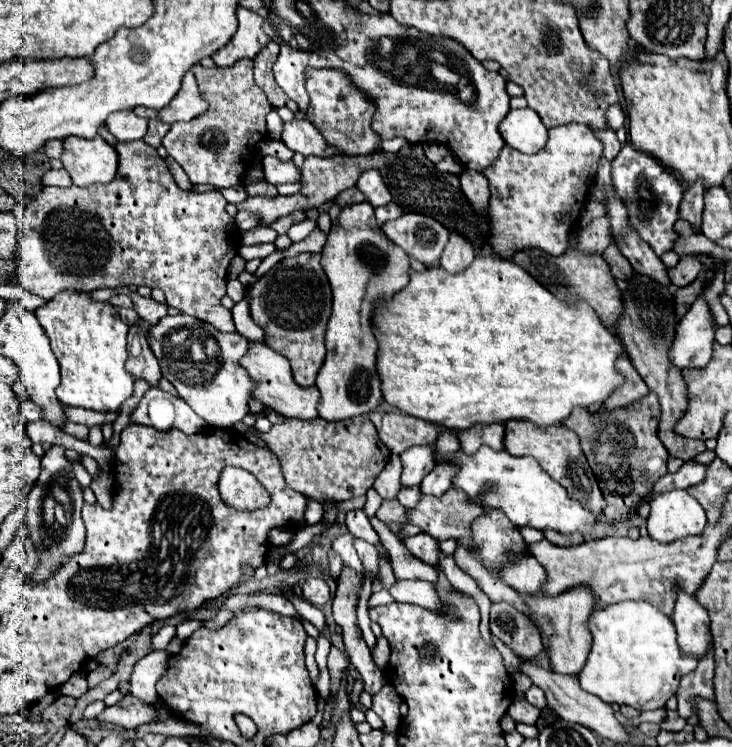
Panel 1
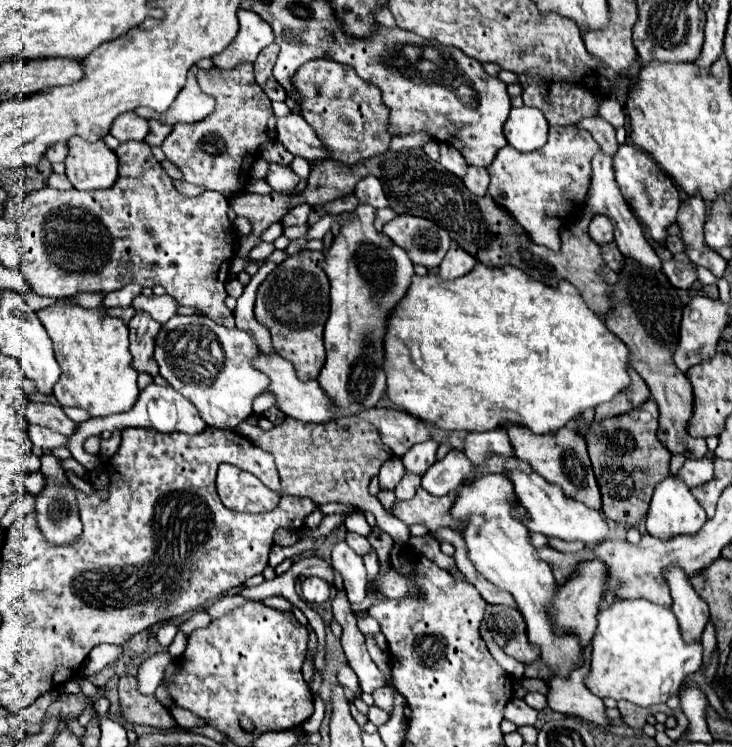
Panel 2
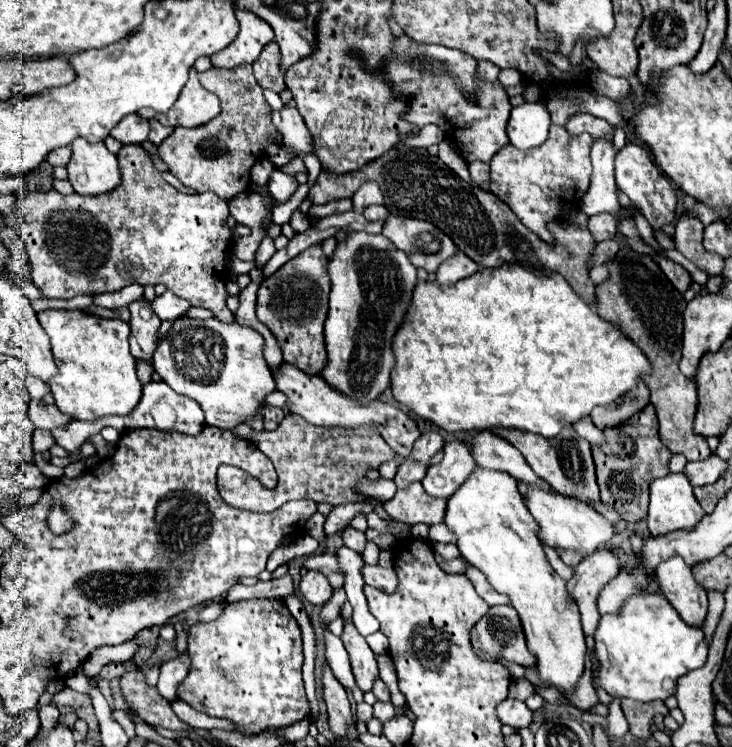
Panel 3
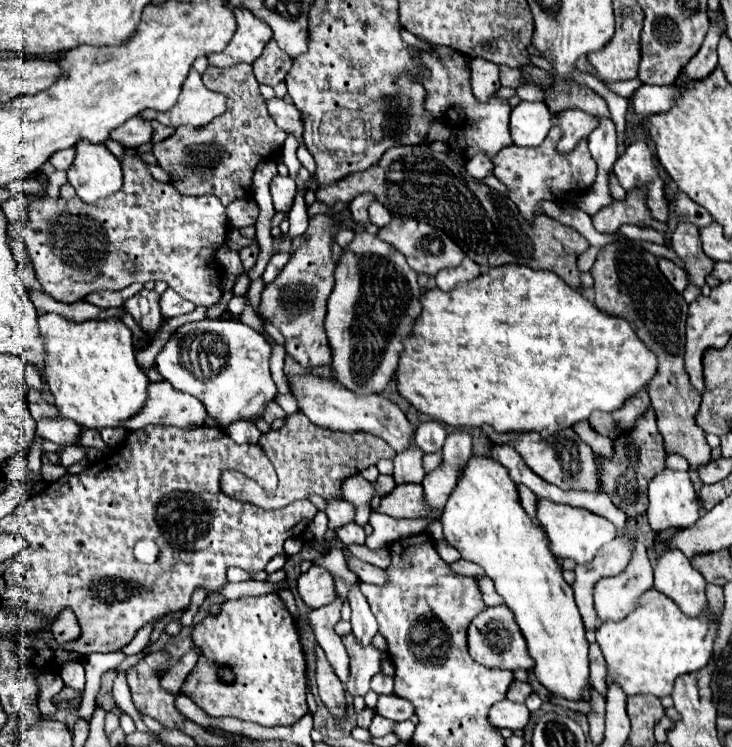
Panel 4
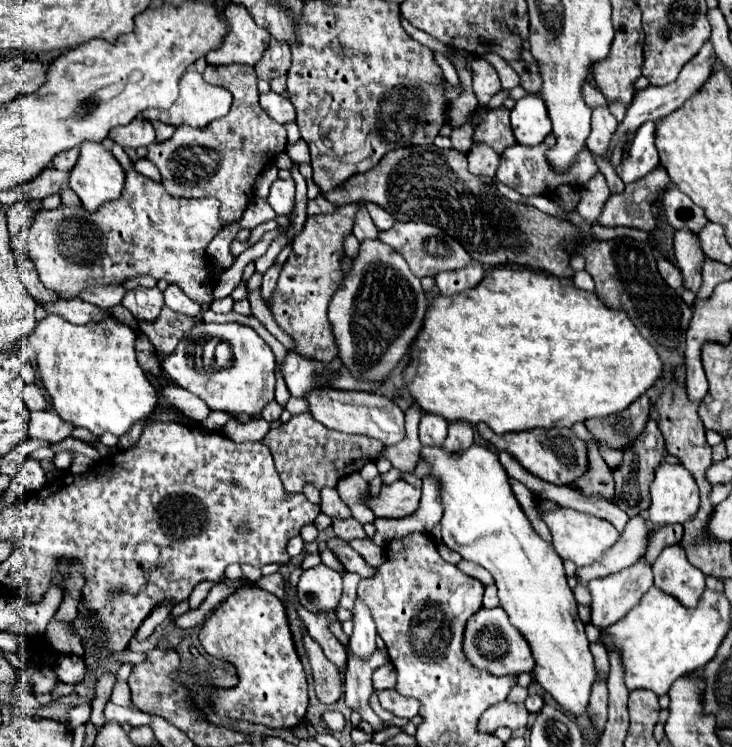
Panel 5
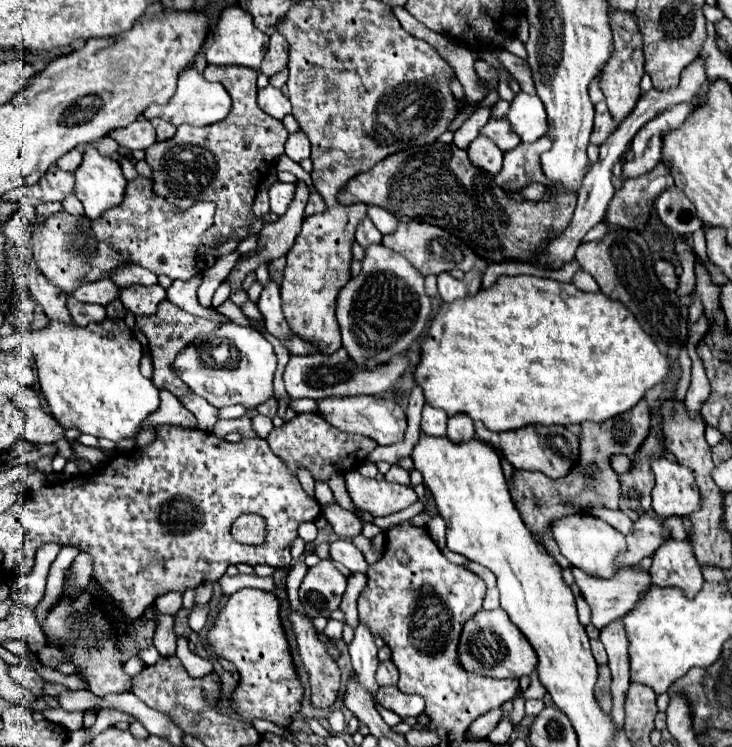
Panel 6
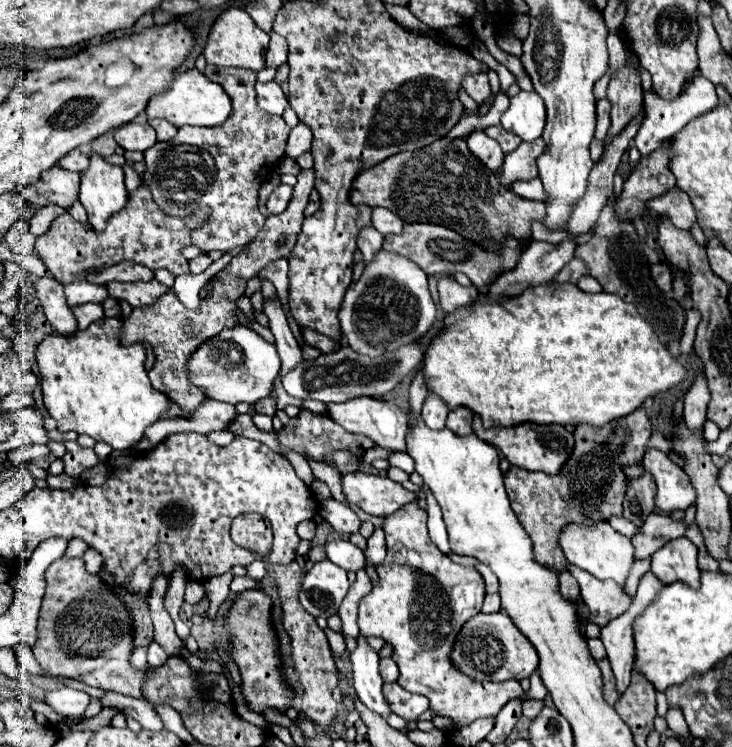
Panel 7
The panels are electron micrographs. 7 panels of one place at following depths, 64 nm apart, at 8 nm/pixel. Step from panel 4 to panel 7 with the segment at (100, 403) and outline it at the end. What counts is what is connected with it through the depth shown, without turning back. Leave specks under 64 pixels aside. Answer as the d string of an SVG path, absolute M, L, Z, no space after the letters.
M102 318L98 322L92 322L86 330L74 332L72 336L54 332L36 346L36 362L40 370L44 404L50 416L58 422L60 432L74 430L78 434L92 436L96 442L106 442L114 450L132 450L140 442L146 426L162 418L168 408L168 398L162 392L154 390L148 380L148 374L144 370L144 346L124 346L120 342L120 332L120 318Z

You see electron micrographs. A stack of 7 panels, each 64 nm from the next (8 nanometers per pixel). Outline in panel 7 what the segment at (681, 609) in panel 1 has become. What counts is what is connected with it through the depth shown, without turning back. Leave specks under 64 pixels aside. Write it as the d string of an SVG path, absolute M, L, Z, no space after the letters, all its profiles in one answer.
M686 536L670 540L656 554L652 554L652 574L662 584L682 582L698 590L700 588L698 548Z

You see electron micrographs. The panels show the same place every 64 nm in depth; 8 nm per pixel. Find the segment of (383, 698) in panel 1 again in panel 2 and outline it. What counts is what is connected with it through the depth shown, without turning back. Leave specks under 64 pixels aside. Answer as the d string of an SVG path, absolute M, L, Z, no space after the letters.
M390 686L378 688L372 696L374 696L374 706L378 706L378 708L382 708L384 712L392 714L392 710L394 710L394 690L392 690Z

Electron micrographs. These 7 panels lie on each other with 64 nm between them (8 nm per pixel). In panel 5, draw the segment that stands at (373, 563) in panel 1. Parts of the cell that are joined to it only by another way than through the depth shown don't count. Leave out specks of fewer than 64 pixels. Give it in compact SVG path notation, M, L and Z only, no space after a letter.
M334 518L332 520L332 528L336 532L336 536L344 542L350 542L354 538L366 538L364 534L364 528L360 522L356 522L354 518L346 518L346 520L340 520L340 518Z

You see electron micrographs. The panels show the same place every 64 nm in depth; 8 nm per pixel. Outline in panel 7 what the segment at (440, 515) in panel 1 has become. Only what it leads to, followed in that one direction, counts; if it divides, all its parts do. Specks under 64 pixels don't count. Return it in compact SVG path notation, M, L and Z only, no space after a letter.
M362 472L344 474L342 488L352 504L360 506L366 514L372 516L390 516L416 498L414 492L386 476L372 476Z

